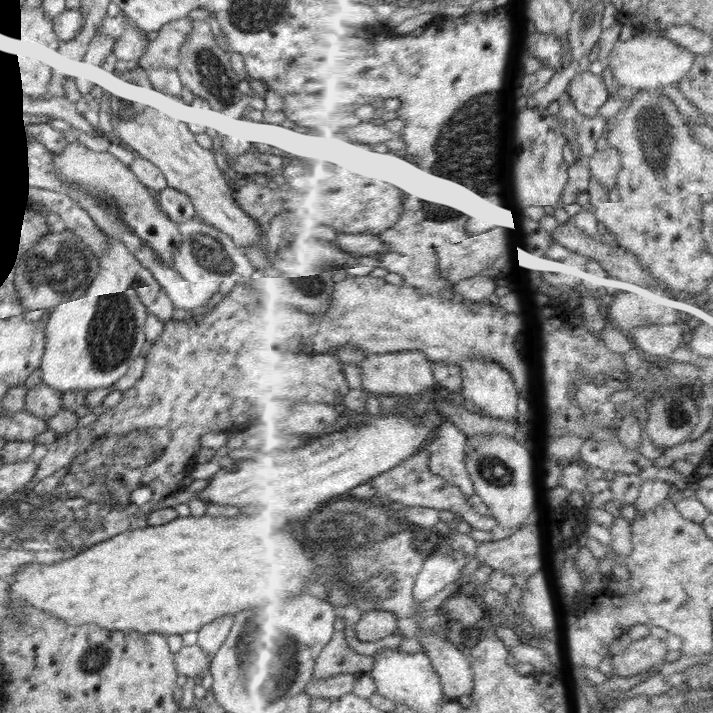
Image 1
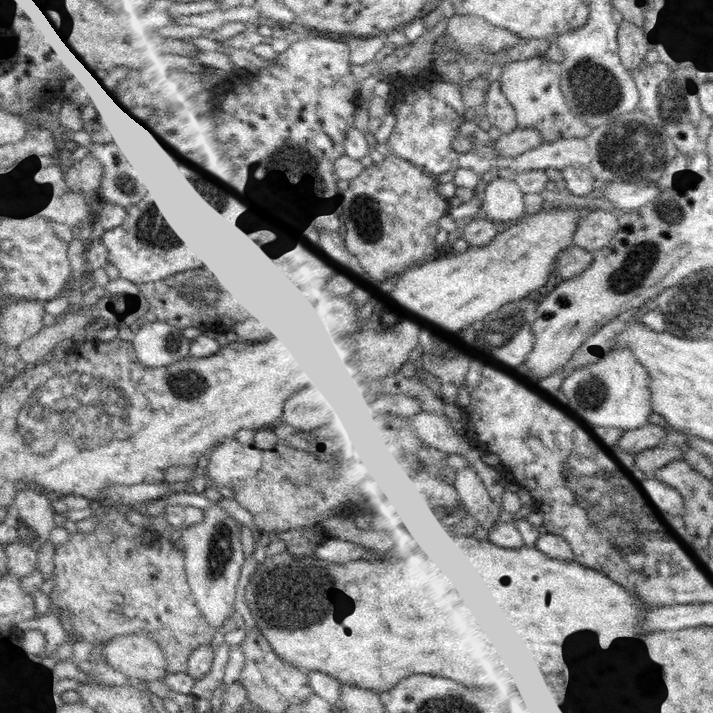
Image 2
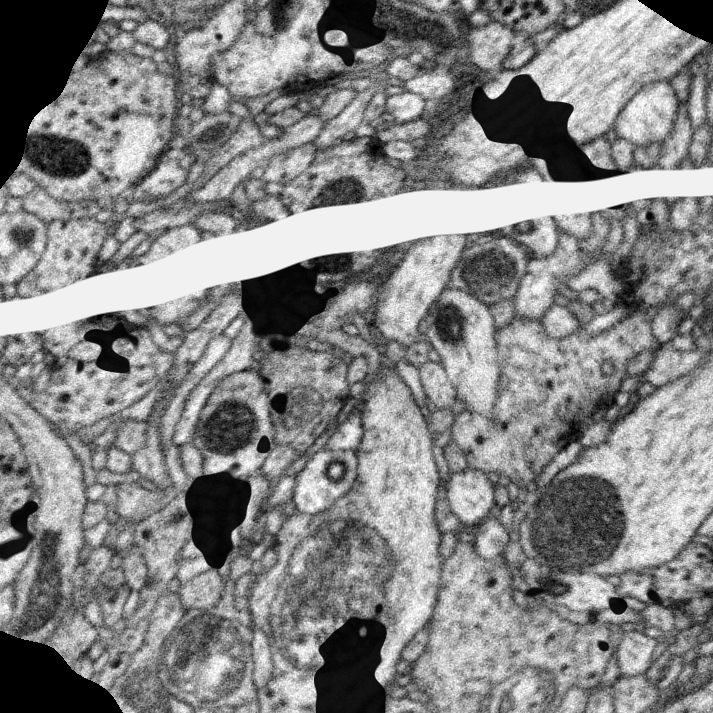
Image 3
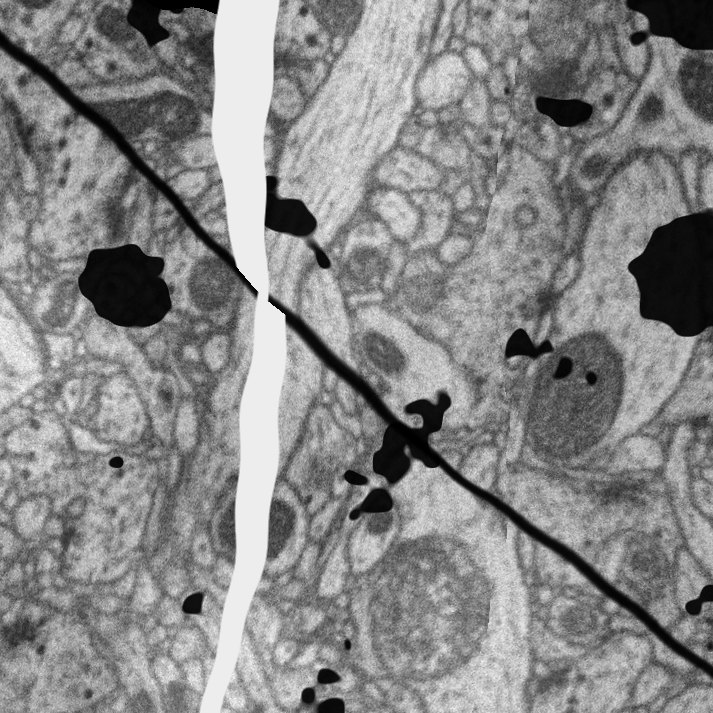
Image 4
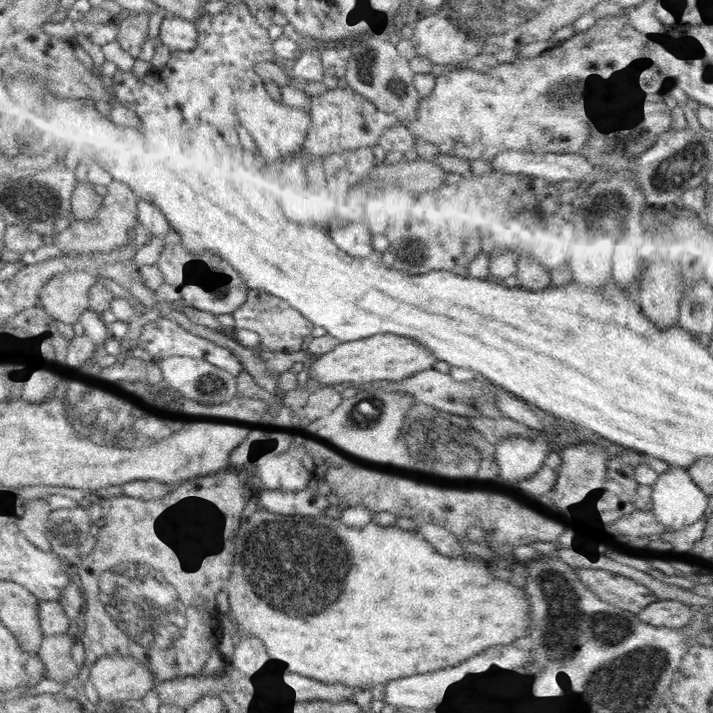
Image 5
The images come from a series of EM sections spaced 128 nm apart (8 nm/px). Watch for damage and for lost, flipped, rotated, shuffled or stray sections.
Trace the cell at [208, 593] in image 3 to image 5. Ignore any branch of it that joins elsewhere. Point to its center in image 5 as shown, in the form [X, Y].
[67, 297]

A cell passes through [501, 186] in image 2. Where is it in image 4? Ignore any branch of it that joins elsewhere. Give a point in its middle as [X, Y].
[190, 184]

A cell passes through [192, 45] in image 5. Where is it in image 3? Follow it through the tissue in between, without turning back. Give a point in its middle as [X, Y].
[24, 341]

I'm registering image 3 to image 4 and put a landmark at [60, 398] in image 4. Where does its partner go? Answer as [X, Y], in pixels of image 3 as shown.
[125, 220]

